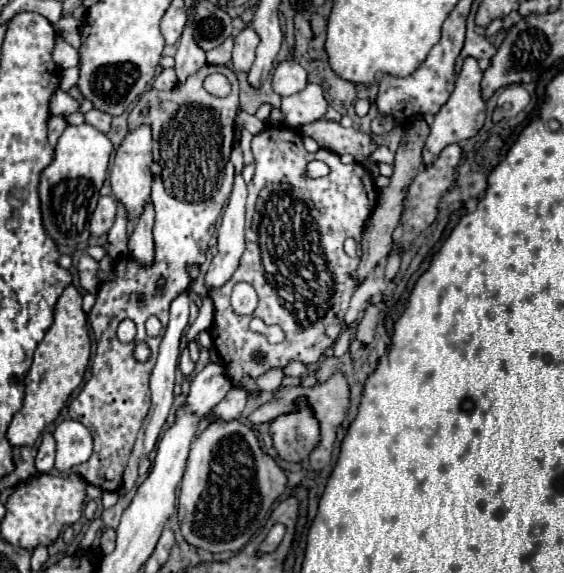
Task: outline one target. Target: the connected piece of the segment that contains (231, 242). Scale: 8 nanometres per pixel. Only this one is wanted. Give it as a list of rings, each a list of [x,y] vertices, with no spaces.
[[[240,173],[234,175],[230,201],[222,213],[222,225],[218,229],[218,255],[212,259],[206,273],[206,287],[224,285],[236,271],[244,253],[244,203],[246,183]]]

